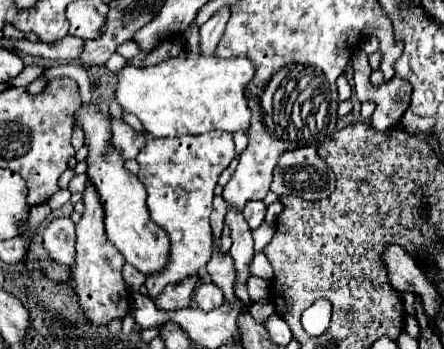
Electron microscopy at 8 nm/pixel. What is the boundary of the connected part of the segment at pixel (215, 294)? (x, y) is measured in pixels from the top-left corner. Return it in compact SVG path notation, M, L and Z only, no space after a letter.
M207 282L207 284L201 284L197 288L195 302L201 310L213 310L213 308L219 308L223 304L223 294L213 282Z

